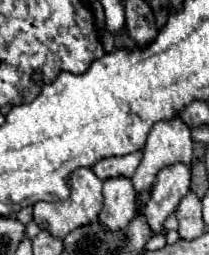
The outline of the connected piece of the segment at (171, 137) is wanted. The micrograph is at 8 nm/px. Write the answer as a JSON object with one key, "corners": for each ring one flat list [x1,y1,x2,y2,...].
{"corners":[[181,115,169,119,169,121,157,121,153,129,149,131,141,165,137,167,137,173,131,177,135,191,147,191,151,189,155,175,173,163,191,163,191,151,193,141,189,127,181,121]]}

